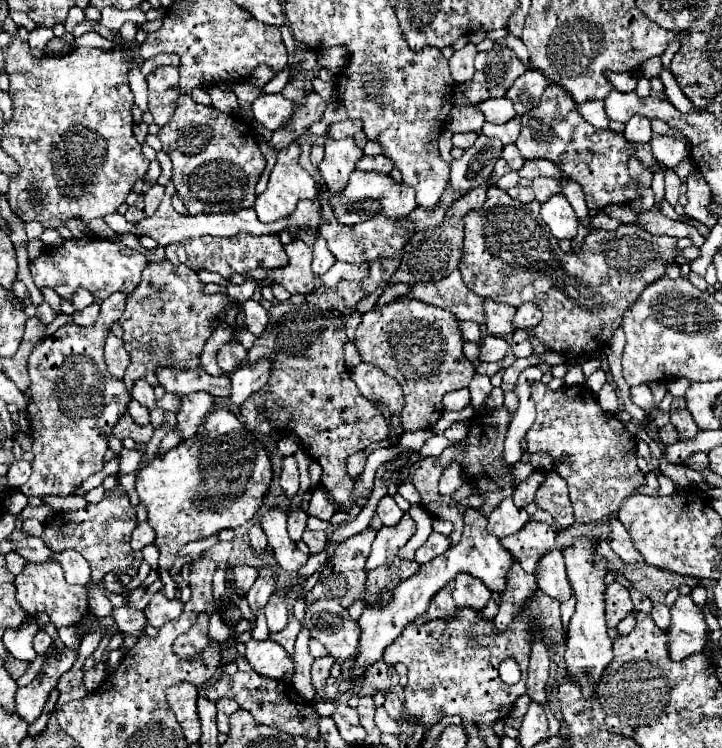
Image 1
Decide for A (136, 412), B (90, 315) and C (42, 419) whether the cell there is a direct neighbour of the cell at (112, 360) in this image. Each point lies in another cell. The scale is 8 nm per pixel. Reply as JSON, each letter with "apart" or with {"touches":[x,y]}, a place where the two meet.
{"A":"apart","B":"apart","C":{"touches":[106,362]}}

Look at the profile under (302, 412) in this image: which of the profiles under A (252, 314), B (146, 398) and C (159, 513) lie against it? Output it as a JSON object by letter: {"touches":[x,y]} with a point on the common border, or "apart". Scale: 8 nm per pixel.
{"A":{"touches":[266,325]},"B":"apart","C":{"touches":[247,427]}}

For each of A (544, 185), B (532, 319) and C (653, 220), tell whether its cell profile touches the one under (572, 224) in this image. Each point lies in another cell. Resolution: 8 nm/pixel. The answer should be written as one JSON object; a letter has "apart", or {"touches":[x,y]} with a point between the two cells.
{"A":{"touches":[550,197]},"B":"apart","C":"apart"}

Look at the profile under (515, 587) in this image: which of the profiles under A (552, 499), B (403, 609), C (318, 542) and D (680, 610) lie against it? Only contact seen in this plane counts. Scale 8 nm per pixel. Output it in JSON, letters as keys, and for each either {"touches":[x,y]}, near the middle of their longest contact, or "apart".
{"A":"apart","B":{"touches":[505,575]},"C":"apart","D":"apart"}

